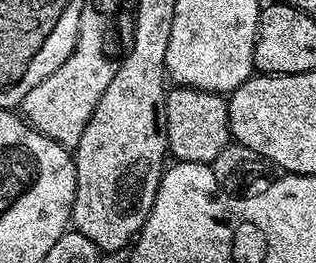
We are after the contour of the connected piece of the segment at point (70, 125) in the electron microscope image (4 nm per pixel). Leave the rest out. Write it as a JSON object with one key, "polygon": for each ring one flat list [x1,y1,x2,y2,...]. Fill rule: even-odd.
{"polygon":[[84,25,77,33,77,45,73,53,57,69,57,73,49,73,33,93,25,93,21,104,22,118,26,119,35,130,45,137,57,141,68,149,81,141,81,133,89,125,93,111,101,97,105,97,105,89,109,89,109,81,113,81,116,64,107,60,107,33,101,27]]}

